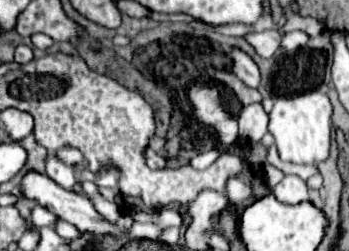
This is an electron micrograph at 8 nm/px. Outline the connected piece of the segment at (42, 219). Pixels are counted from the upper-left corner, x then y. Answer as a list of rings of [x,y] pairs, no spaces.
[[[36,205],[36,207],[32,209],[32,223],[34,223],[38,229],[40,229],[40,227],[54,227],[54,223],[58,223],[58,219],[56,219],[56,215],[50,213],[48,209]]]

